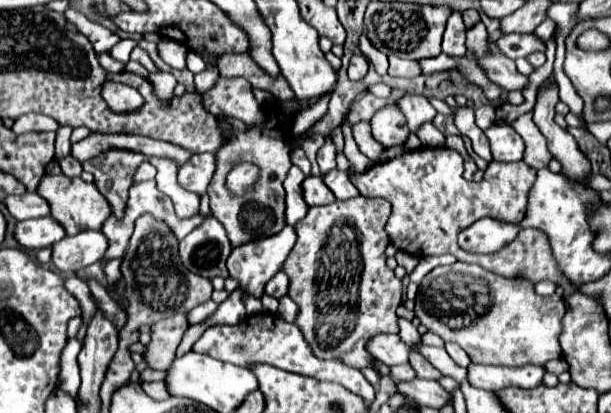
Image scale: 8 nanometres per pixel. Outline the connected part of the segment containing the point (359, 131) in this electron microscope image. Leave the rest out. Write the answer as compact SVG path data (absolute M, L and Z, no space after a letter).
M359 122L359 124L355 124L353 126L353 138L355 138L355 142L357 142L357 146L359 146L359 150L369 158L369 160L377 160L379 158L379 154L383 152L383 148L379 148L379 144L373 140L373 136L371 136L371 126L369 126L369 122Z

